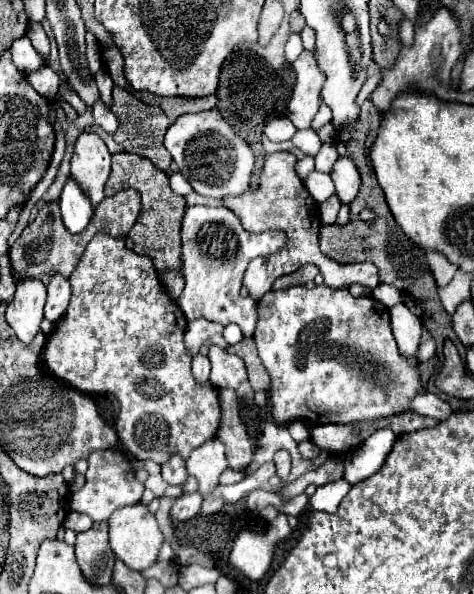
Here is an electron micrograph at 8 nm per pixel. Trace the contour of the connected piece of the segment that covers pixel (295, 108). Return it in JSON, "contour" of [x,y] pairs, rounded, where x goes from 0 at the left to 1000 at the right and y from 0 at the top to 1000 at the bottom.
{"contour":[[[637,88],[624,104],[616,104],[624,121],[624,141],[608,168],[603,195],[624,215],[654,215],[662,192],[675,178],[675,152],[684,141],[684,125],[667,108],[662,88]]]}

